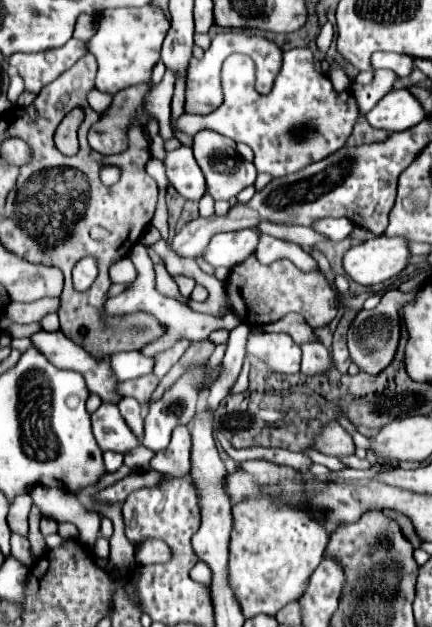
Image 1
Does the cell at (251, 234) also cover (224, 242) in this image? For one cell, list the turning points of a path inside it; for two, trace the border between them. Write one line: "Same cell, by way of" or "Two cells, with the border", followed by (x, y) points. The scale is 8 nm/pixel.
Same cell, by way of (241, 241), (230, 248)

